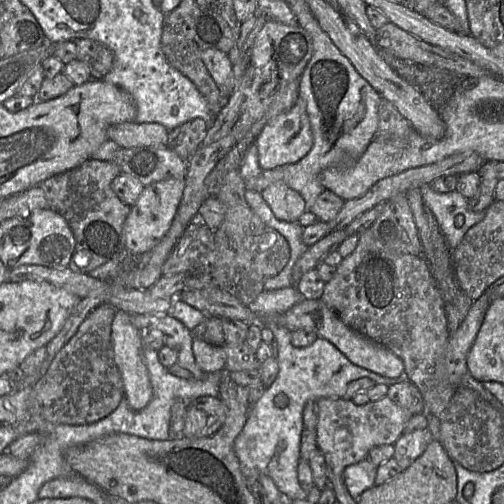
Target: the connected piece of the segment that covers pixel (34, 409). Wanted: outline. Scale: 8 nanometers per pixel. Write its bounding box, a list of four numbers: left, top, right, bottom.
[17,303,124,439]

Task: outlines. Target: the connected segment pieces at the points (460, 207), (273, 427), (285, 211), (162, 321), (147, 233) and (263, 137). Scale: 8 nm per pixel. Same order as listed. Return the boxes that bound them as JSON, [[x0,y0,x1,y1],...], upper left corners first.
[[420,185,485,250],[234,338,408,503],[260,181,306,222],[131,314,206,380],[124,178,185,254],[255,97,313,171]]

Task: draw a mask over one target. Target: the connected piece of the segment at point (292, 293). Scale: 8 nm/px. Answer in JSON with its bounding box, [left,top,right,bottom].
[248,287,302,318]

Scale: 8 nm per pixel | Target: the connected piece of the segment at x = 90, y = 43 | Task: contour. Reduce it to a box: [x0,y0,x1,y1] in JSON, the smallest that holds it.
[74,39,114,80]

